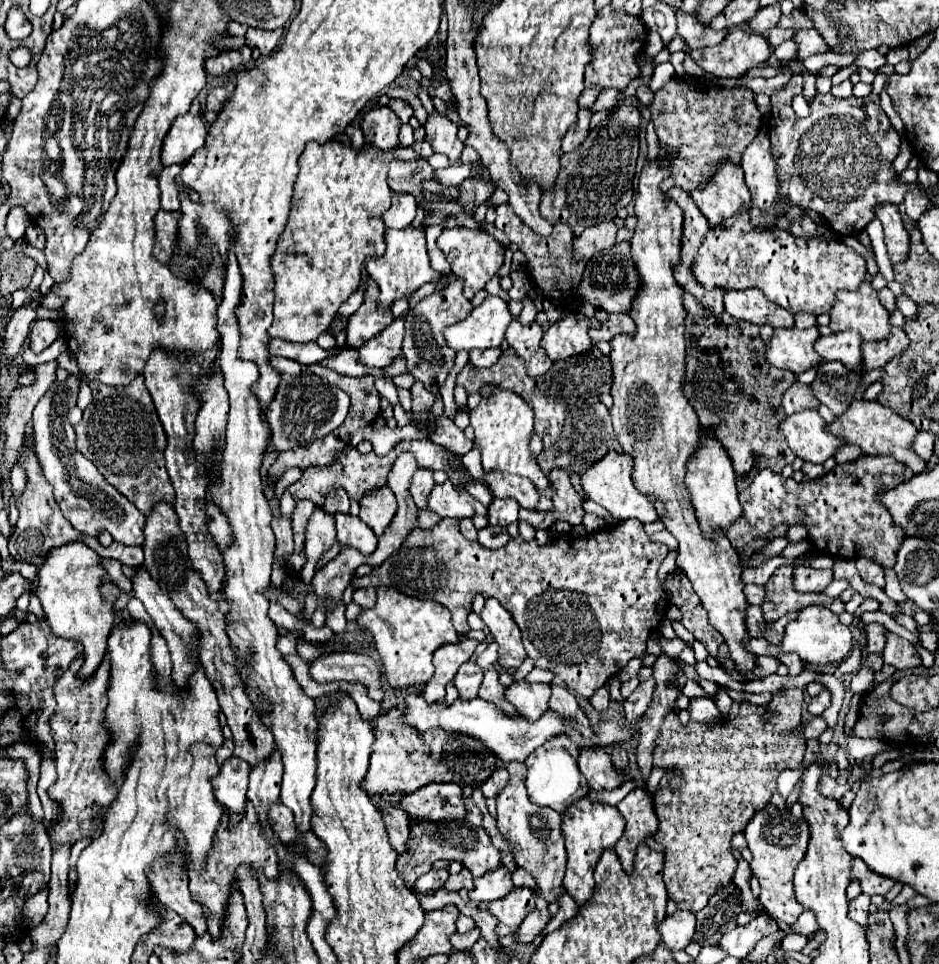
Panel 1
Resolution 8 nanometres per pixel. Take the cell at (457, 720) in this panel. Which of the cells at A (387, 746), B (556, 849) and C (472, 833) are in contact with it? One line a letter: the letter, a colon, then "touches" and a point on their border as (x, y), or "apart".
A: touches (460, 735)
B: touches (514, 760)
C: apart

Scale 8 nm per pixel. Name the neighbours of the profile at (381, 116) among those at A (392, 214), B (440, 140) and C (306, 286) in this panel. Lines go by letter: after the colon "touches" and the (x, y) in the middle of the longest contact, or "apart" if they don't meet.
A: apart
B: apart
C: touches (377, 145)

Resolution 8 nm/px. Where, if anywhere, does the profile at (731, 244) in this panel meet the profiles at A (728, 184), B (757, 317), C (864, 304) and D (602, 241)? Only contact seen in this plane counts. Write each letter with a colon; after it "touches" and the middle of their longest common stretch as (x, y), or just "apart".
A: touches (730, 216)
B: touches (764, 295)
C: touches (842, 291)
D: apart

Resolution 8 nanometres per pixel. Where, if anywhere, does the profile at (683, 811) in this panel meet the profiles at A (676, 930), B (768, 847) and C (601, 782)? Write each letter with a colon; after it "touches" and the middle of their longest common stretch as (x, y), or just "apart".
A: touches (687, 909)
B: touches (753, 816)
C: apart

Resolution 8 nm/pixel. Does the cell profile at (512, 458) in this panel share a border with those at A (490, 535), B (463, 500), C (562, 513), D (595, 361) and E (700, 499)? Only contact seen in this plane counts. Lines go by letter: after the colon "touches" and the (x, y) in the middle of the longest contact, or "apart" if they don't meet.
A: apart
B: apart
C: touches (549, 479)
D: touches (522, 399)
E: apart

